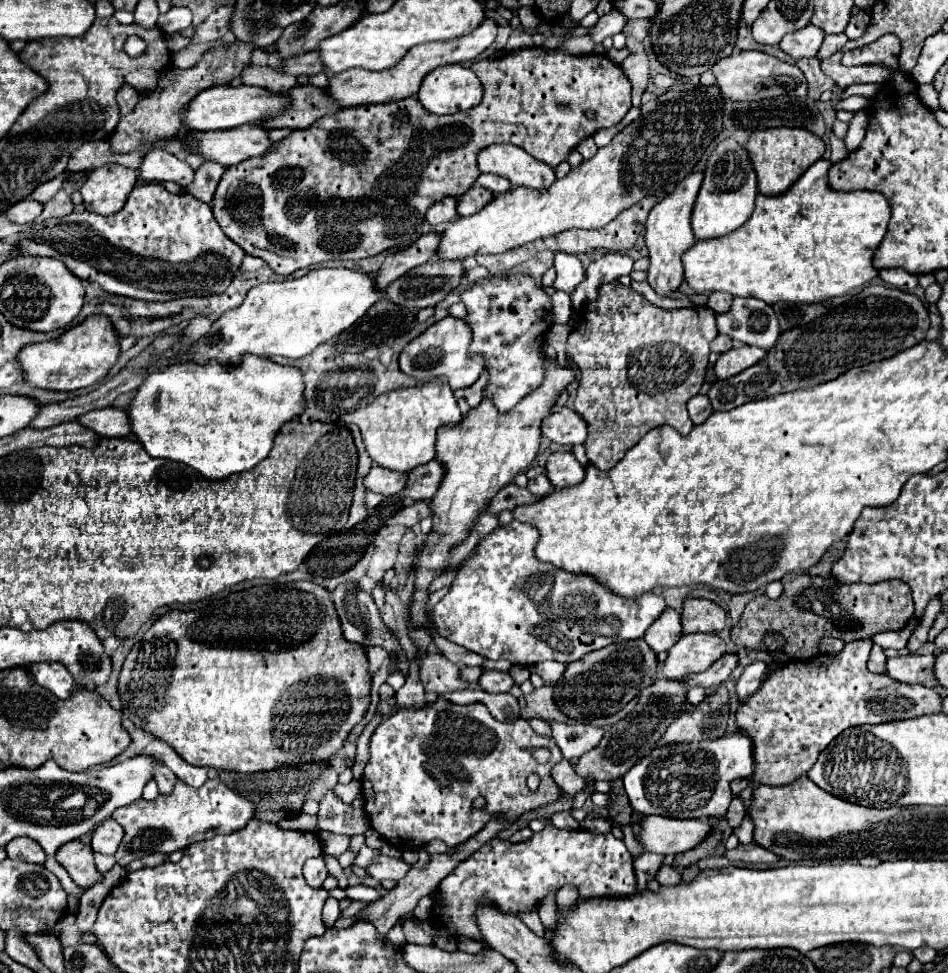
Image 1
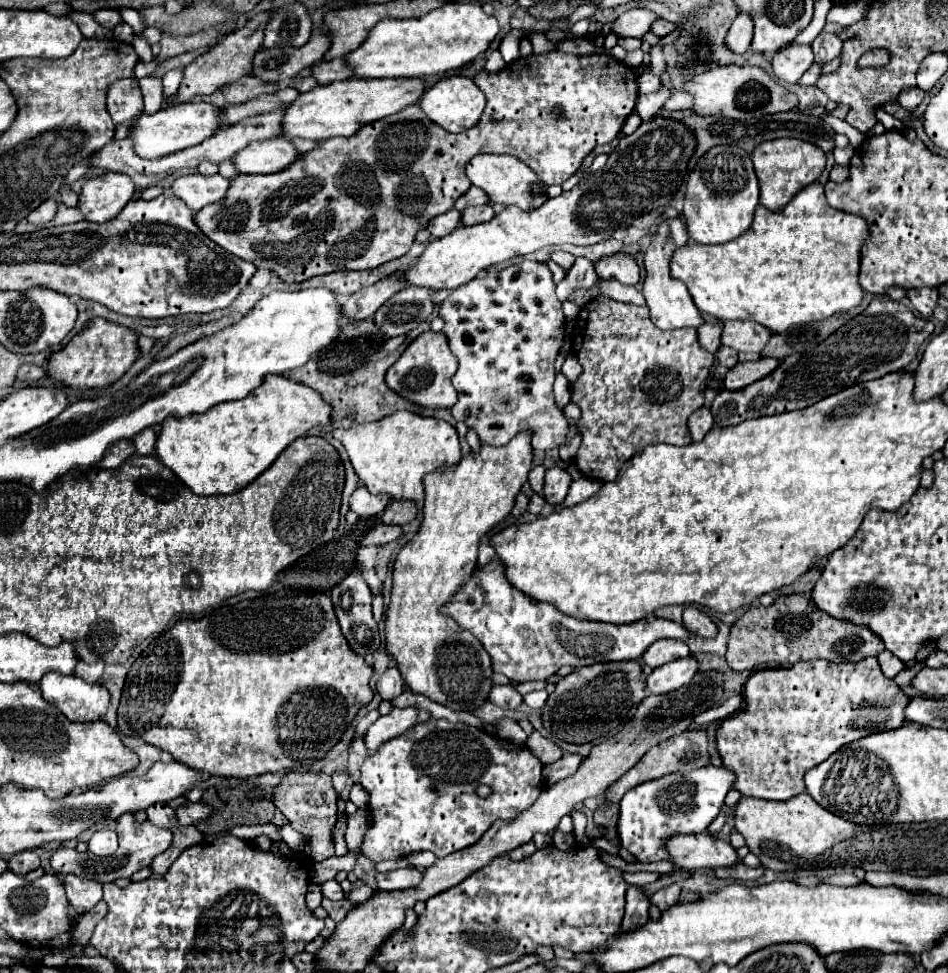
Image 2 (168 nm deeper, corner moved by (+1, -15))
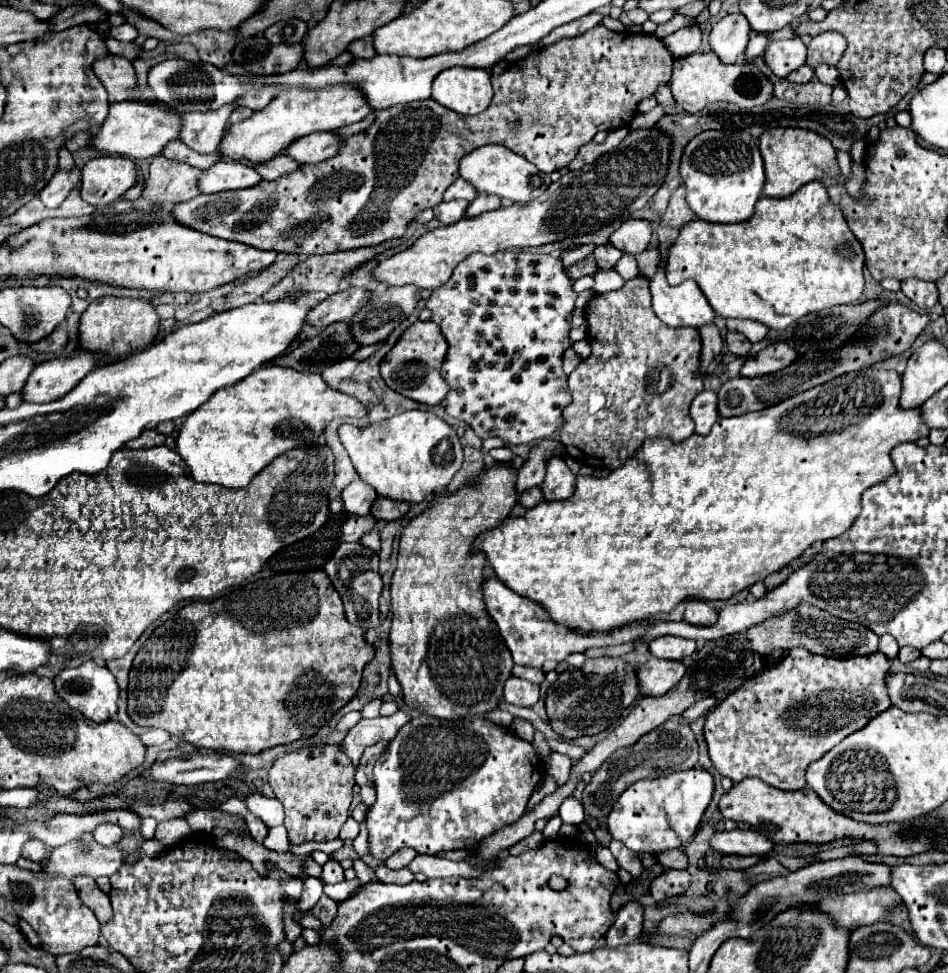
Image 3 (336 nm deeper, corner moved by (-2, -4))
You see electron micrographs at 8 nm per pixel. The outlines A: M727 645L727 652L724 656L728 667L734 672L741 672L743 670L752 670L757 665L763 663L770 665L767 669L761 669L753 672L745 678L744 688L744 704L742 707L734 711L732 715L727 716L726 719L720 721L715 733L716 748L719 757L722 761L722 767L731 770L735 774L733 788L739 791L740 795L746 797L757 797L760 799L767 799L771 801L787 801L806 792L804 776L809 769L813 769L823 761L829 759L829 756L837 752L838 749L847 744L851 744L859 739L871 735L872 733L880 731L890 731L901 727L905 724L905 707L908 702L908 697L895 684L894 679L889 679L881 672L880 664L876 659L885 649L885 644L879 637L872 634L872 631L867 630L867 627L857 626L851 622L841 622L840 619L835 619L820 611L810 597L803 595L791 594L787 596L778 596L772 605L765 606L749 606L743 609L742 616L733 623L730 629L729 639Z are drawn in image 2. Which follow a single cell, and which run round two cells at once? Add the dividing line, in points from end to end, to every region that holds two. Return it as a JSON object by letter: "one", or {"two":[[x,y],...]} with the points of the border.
{"A":{"two":[[875,657],[860,658],[855,662],[813,658],[798,660],[787,667],[770,666]]}}

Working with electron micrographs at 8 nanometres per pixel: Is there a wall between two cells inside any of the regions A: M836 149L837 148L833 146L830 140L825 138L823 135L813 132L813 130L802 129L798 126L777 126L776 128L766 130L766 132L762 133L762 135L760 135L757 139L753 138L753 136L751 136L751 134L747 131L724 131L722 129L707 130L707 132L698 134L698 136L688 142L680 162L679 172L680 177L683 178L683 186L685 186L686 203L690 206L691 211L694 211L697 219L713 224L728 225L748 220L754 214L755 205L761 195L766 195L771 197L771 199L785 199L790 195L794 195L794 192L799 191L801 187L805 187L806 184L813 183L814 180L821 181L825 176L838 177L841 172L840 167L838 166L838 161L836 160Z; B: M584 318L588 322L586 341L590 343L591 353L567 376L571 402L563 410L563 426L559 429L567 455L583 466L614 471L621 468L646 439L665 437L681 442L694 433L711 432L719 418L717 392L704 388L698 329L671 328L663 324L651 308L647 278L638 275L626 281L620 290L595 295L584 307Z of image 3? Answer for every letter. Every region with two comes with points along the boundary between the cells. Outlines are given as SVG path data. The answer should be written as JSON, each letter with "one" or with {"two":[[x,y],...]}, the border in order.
{"A":{"two":[[757,139],[764,170],[763,194]]},"B":{"two":[[705,389],[700,391],[691,400],[688,409],[695,432]]}}

